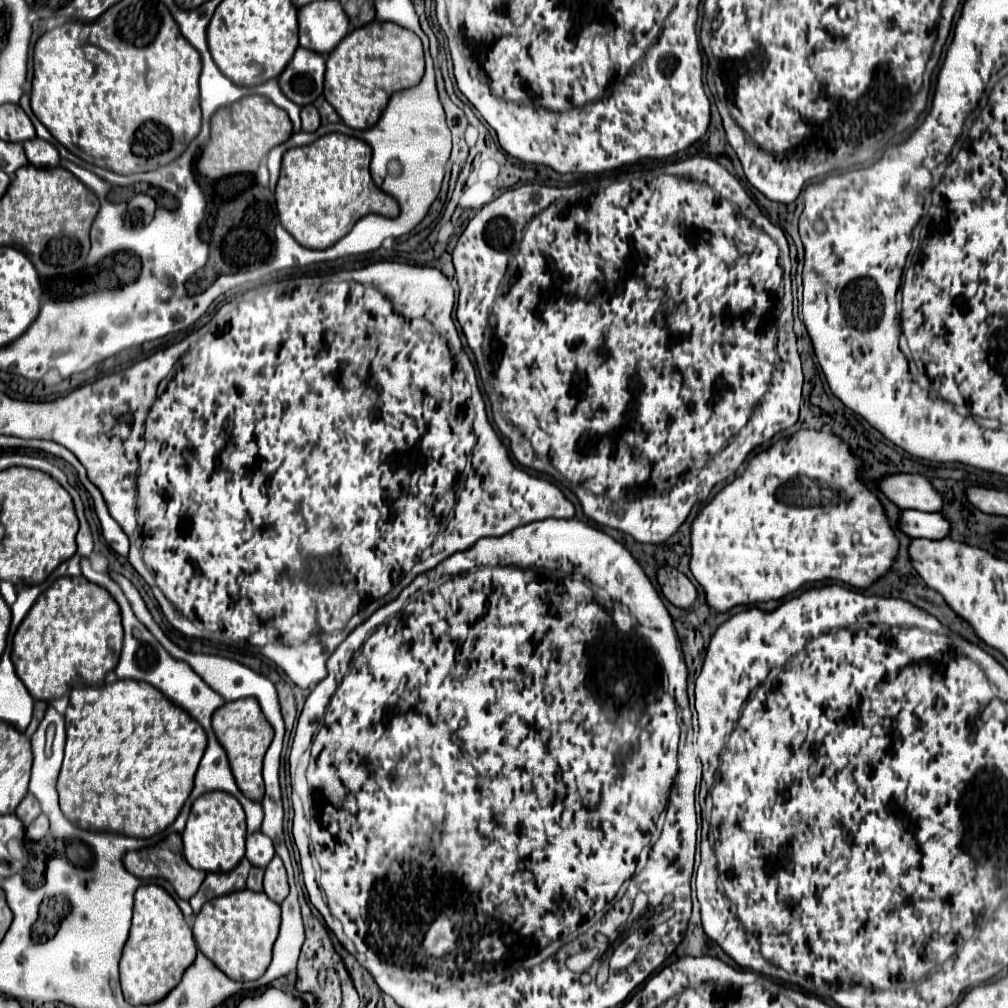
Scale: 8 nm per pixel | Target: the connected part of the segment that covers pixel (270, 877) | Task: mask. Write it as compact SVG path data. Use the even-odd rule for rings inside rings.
M274 856L272 862L266 866L266 874L264 874L264 892L268 894L268 898L272 898L272 900L278 902L278 904L288 896L286 870L284 870L284 864L282 864L280 856Z

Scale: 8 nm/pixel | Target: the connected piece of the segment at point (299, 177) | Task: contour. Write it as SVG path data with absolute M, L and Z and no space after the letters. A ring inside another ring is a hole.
M326 134L308 146L290 148L282 158L282 170L280 170L276 190L274 190L276 208L278 208L280 224L284 226L284 230L288 230L296 238L298 244L314 248L314 250L324 250L336 244L340 238L344 238L344 234L348 234L350 228L362 216L370 212L396 218L400 212L398 202L372 182L372 176L368 170L370 158L372 158L372 150L364 140L350 138L344 134Z

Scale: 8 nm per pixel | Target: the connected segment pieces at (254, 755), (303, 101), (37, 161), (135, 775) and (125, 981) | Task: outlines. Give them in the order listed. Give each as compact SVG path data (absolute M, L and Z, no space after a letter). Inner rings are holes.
M242 698L234 702L226 702L220 706L212 716L212 728L216 732L218 742L224 746L234 780L238 788L252 800L260 802L264 796L264 782L262 782L262 758L274 738L274 728L268 724L266 716L260 710L256 698Z
M298 48L284 72L278 76L280 90L298 106L312 104L322 94L324 68L324 56Z
M32 138L28 142L24 142L24 152L26 152L26 158L30 164L34 166L42 166L42 168L48 168L48 166L58 166L58 150L46 142L46 140L40 140L40 138Z
M116 680L114 684L102 684L102 686L82 686L82 688L72 688L70 692L70 704L66 708L66 754L64 754L64 764L58 776L58 794L60 794L60 808L64 816L76 824L78 828L88 828L90 830L108 830L108 832L118 832L124 836L136 836L136 838L150 838L154 834L160 834L166 830L176 816L180 814L188 794L192 792L194 786L194 774L198 770L198 764L202 760L202 754L206 750L206 732L204 728L192 720L182 708L172 704L158 692L154 686L138 680Z
M144 884L134 896L134 918L130 938L120 960L120 984L126 1002L132 1006L152 1004L164 998L196 958L196 944L174 898L156 884Z

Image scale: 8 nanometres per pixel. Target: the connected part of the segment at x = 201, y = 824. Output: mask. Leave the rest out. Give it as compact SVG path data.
M206 792L198 796L192 804L186 828L182 832L184 842L184 858L196 870L204 872L228 872L232 870L244 856L244 840L246 840L246 824L244 810L234 796L226 792Z

